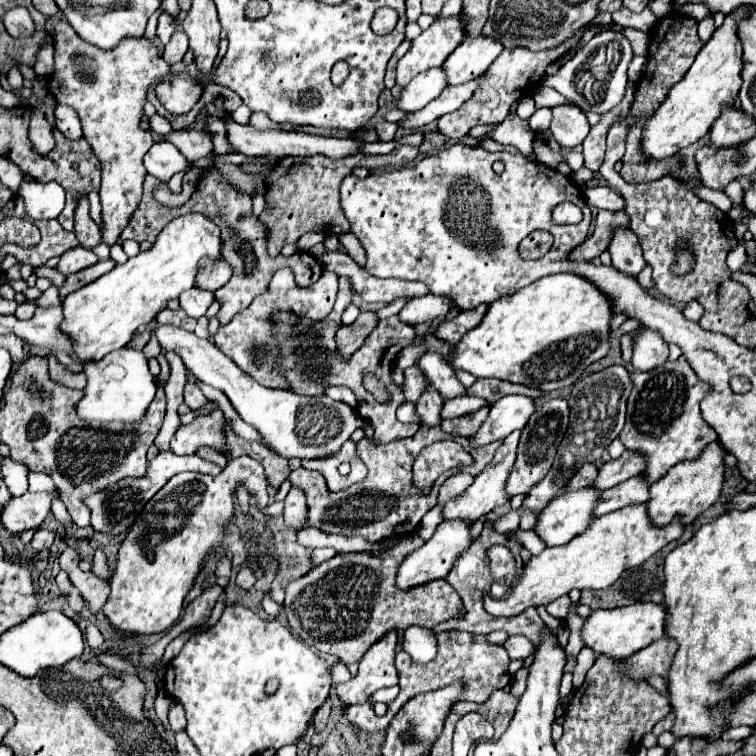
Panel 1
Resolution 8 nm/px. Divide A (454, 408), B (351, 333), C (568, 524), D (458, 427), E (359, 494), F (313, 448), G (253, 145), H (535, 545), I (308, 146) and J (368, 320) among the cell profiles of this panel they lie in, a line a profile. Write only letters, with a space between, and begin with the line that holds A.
A
B J
C
D
E
F
G I
H

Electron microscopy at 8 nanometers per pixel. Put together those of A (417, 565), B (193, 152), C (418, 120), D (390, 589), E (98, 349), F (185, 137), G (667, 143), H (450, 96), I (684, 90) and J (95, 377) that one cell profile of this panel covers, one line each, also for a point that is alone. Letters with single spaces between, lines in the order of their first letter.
A
B F
C H
D
E
G I
J

